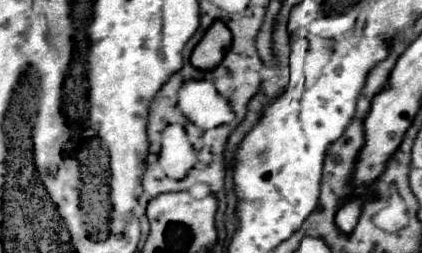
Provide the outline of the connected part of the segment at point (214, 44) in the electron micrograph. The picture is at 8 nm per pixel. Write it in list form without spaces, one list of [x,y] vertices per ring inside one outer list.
[[[217,20],[205,32],[203,40],[195,46],[191,54],[191,64],[201,72],[215,70],[215,66],[219,66],[229,48],[231,48],[231,32],[223,22]]]

